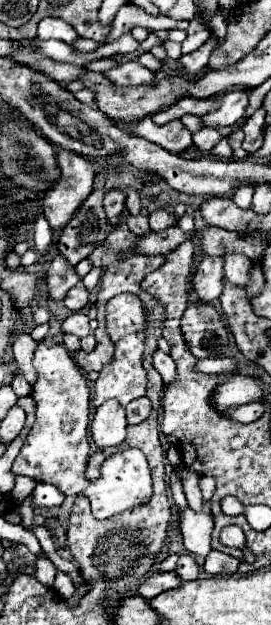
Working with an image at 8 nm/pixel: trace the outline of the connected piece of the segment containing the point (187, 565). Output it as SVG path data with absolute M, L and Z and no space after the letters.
M180 556L178 564L176 564L176 574L182 580L194 580L194 578L198 578L198 564L194 562L192 556Z

